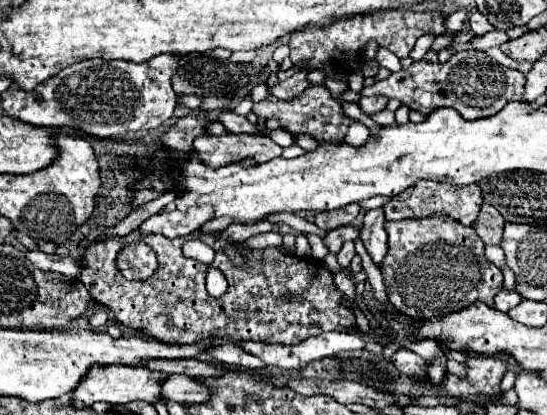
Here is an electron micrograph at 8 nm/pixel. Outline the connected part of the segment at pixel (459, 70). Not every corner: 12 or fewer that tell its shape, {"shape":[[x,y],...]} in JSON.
{"shape":[[434,51],[360,95],[466,119],[522,101],[526,77],[484,51]]}

